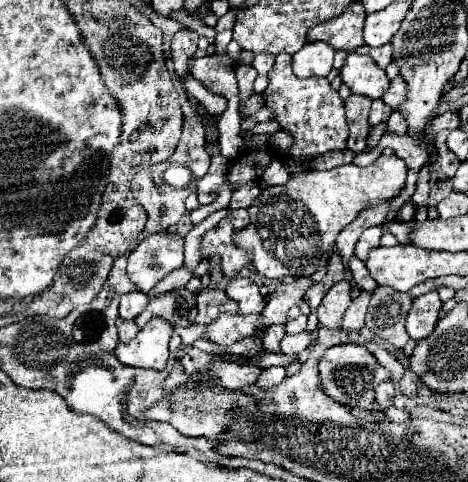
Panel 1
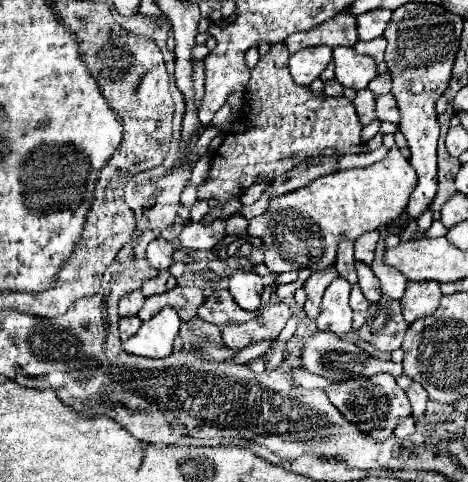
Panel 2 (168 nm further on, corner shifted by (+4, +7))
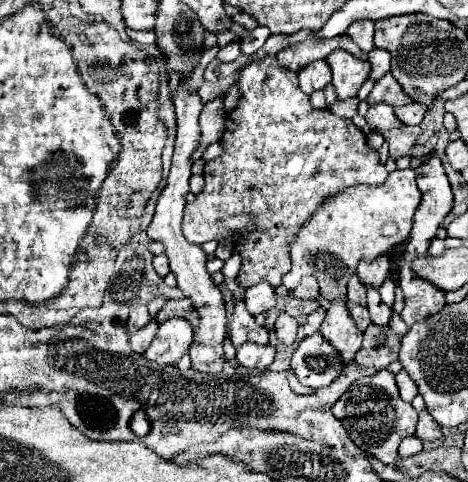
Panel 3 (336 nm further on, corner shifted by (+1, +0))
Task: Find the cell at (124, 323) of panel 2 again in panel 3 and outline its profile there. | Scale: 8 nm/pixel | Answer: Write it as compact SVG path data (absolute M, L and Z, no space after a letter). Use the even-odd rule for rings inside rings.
M151 321L147 327L143 327L143 329L139 329L137 333L133 333L133 335L131 335L131 339L129 339L131 349L133 349L135 353L143 355L143 353L145 353L145 349L149 347L149 343L155 339L155 333L157 333L157 323L155 323L155 321Z

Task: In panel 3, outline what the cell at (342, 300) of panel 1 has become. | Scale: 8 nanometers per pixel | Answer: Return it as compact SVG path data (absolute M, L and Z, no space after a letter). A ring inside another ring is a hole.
M331 301L329 309L327 309L327 317L321 323L319 333L335 347L335 351L341 355L341 363L343 363L343 371L341 375L345 375L345 369L351 365L351 361L355 359L355 353L361 347L361 331L357 331L353 319L349 317L347 311L347 303L343 301Z

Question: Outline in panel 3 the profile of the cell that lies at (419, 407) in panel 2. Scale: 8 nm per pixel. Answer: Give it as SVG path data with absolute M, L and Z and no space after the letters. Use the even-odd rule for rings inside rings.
M423 411L419 415L419 423L417 423L417 433L415 433L421 441L437 441L443 437L441 427L437 423L433 423L429 411Z

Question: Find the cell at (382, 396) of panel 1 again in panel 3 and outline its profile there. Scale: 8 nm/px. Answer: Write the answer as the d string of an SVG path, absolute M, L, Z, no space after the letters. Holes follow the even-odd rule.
M387 369L377 371L371 377L357 379L347 389L347 393L343 393L343 397L333 405L331 411L343 423L343 427L349 433L349 437L353 439L353 443L357 447L361 447L363 451L367 451L369 455L383 461L385 465L395 463L399 443L405 437L415 435L417 417L419 417L419 413L411 407L411 403L405 403L399 397L395 375L389 373Z

